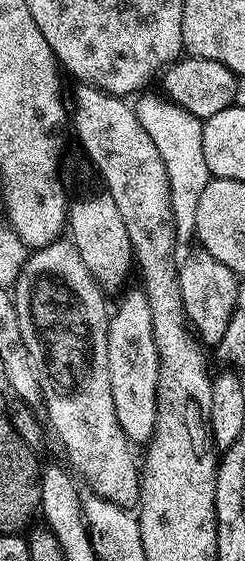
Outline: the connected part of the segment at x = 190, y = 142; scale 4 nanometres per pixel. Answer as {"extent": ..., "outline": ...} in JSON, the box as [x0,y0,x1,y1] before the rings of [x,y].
{"extent":[135,97,211,247],"outline":[[[140,97],[135,101],[137,118],[139,123],[143,123],[143,131],[151,135],[151,143],[159,147],[159,155],[163,155],[163,167],[167,167],[167,179],[171,187],[171,211],[177,224],[175,239],[178,246],[184,247],[189,240],[194,240],[199,197],[211,178],[207,159],[203,159],[203,121],[171,100],[159,101],[155,97]]]}

